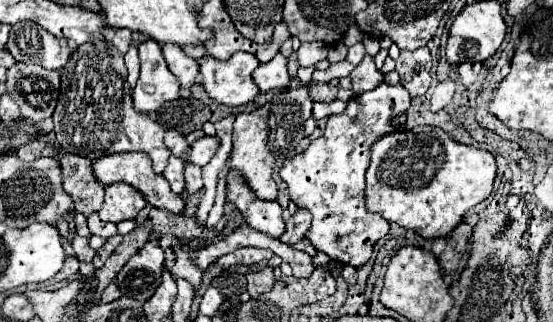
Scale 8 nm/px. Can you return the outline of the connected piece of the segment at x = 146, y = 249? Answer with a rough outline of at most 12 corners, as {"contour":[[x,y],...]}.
{"contour":[[150,239],[122,267],[116,285],[144,303],[160,285],[164,251]]}

